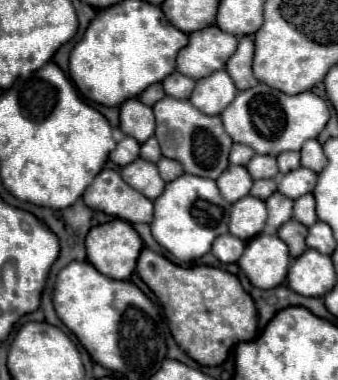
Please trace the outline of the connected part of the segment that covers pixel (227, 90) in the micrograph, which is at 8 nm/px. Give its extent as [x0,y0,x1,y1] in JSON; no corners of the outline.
[191,71,237,115]

